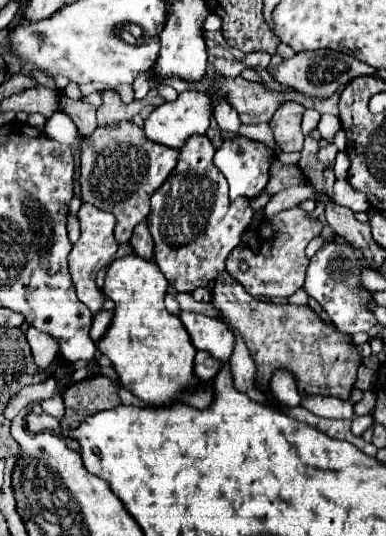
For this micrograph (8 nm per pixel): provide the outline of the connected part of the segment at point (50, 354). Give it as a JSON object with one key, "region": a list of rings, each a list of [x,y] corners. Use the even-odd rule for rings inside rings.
{"region":[[[35,327],[27,329],[27,341],[31,345],[37,367],[47,369],[51,365],[51,361],[55,359],[55,355],[59,353],[57,341],[51,335],[47,335],[47,333],[43,333],[43,331],[35,329]]]}

